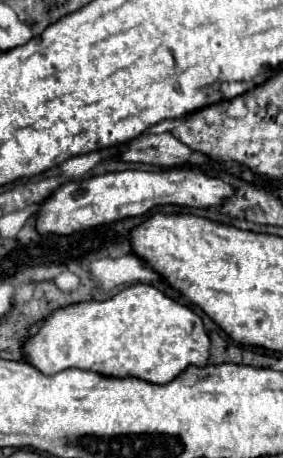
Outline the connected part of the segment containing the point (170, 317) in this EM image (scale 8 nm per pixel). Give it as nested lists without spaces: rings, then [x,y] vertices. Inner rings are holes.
[[[137,283],[105,301],[91,299],[55,309],[43,319],[39,331],[27,337],[21,355],[43,375],[75,367],[105,377],[137,377],[161,385],[173,381],[189,365],[205,367],[209,337],[195,311],[169,299],[153,285]]]

